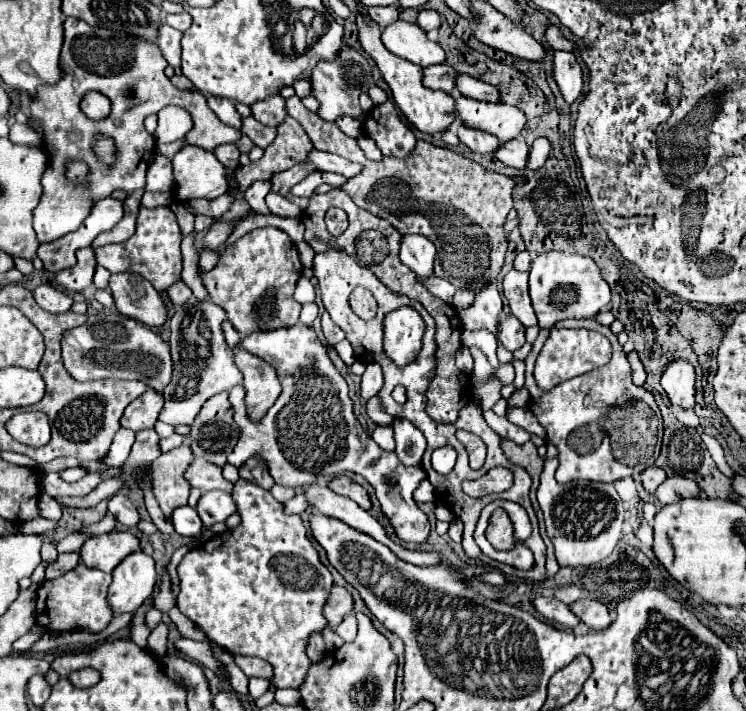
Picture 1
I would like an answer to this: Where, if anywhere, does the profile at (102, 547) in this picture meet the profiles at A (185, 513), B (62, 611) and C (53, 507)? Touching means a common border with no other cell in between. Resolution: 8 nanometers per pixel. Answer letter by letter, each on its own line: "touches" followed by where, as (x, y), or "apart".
A: apart
B: touches (95, 568)
C: apart

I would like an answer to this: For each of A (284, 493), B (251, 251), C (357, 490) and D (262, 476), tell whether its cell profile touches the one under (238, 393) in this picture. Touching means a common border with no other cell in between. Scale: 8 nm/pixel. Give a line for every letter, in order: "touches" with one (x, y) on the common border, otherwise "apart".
A: touches (286, 486)
B: touches (271, 330)
C: touches (337, 475)
D: touches (264, 465)

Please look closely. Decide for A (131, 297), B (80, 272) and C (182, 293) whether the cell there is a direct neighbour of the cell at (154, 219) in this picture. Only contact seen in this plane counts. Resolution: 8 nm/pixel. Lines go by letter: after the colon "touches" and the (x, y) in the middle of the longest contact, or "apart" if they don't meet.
A: touches (141, 276)
B: touches (95, 256)
C: touches (172, 284)

